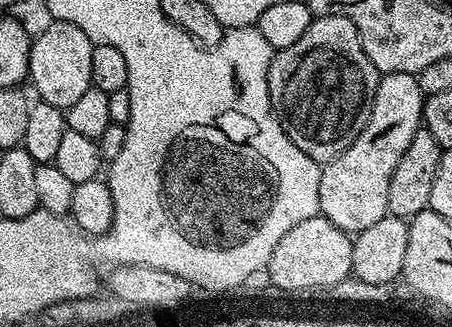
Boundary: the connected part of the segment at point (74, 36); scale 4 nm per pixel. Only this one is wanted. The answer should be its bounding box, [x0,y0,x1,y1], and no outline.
[29,22,94,111]

